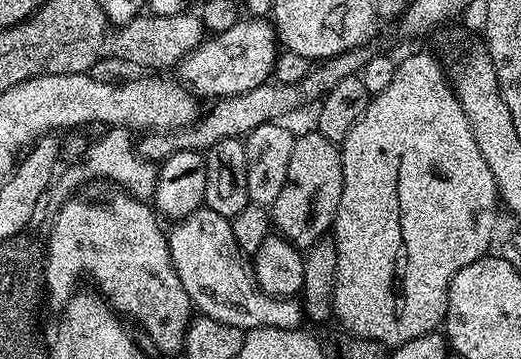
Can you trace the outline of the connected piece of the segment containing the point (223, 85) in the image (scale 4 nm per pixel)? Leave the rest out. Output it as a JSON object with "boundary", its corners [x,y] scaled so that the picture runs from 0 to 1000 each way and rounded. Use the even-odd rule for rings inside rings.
{"boundary":[[[503,47],[461,53],[447,64],[447,75],[440,75],[440,86],[399,100],[372,142],[355,153],[340,184],[340,214],[382,276],[463,265],[522,223],[537,145],[528,72],[518,56]]]}

